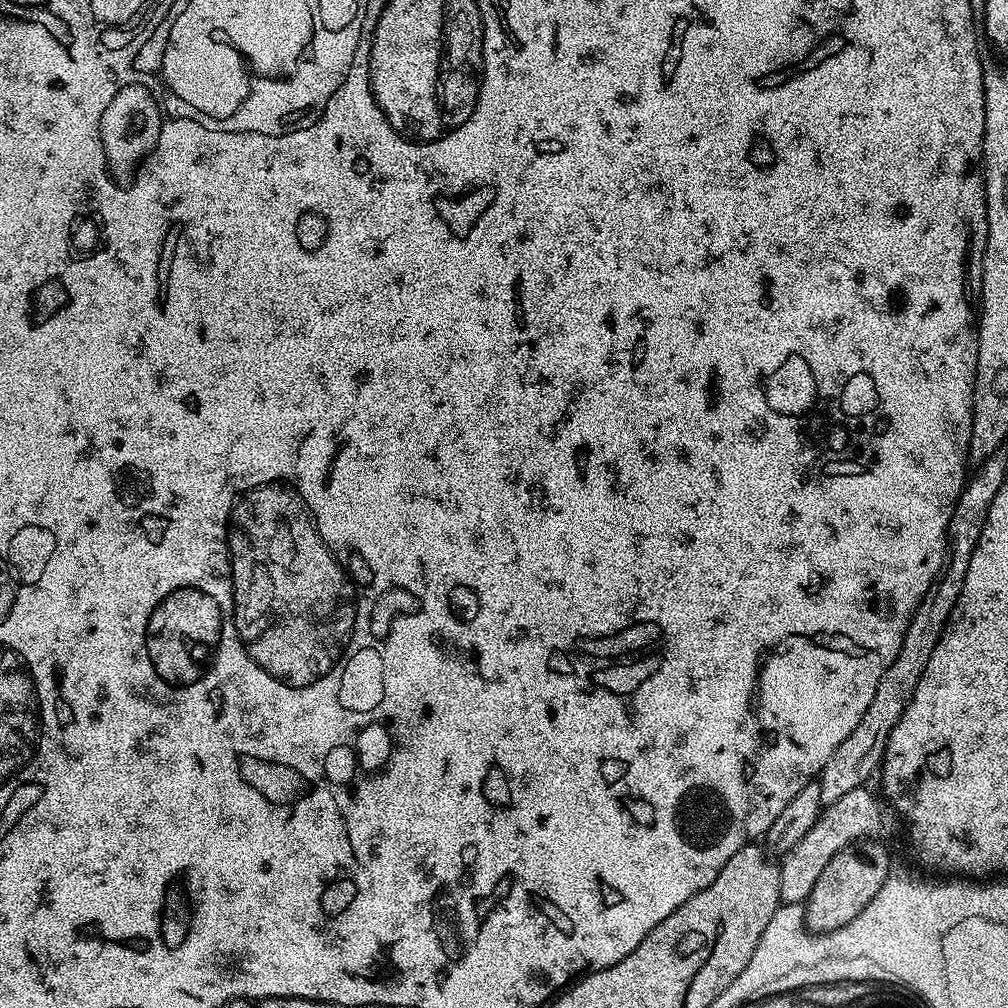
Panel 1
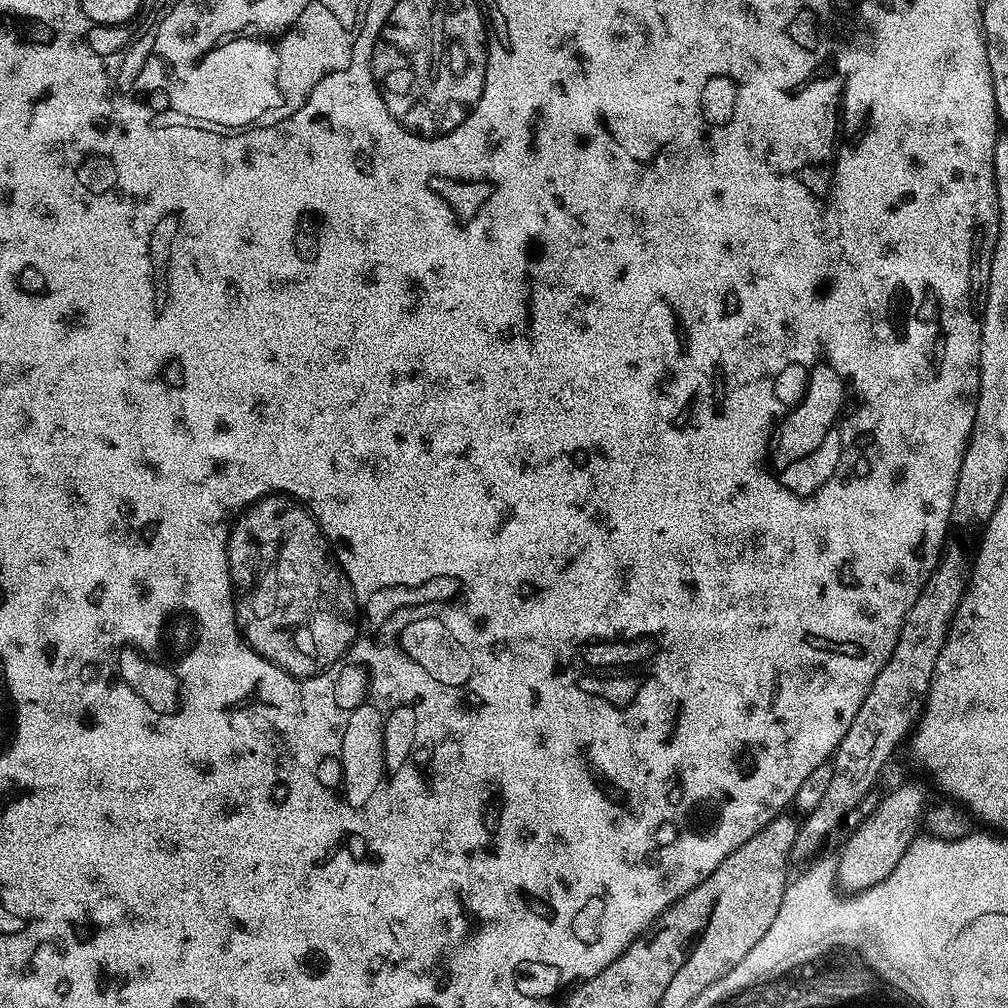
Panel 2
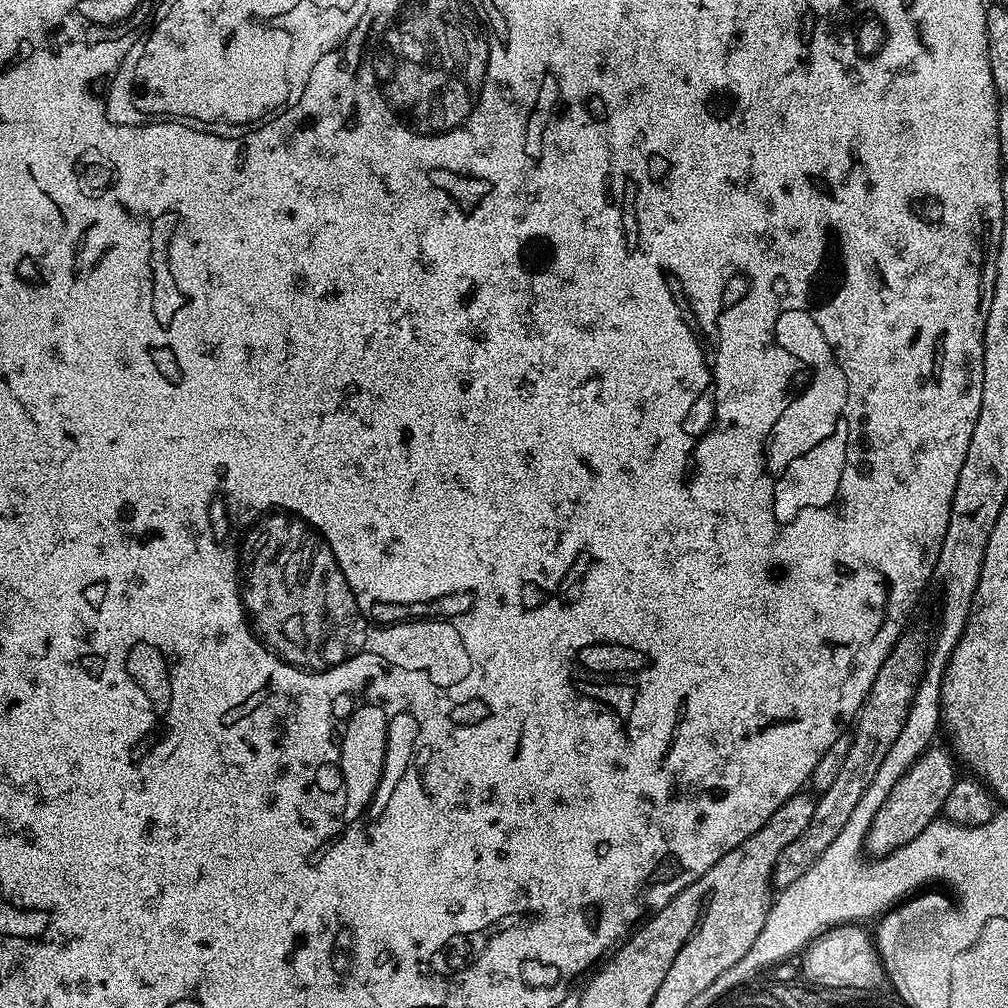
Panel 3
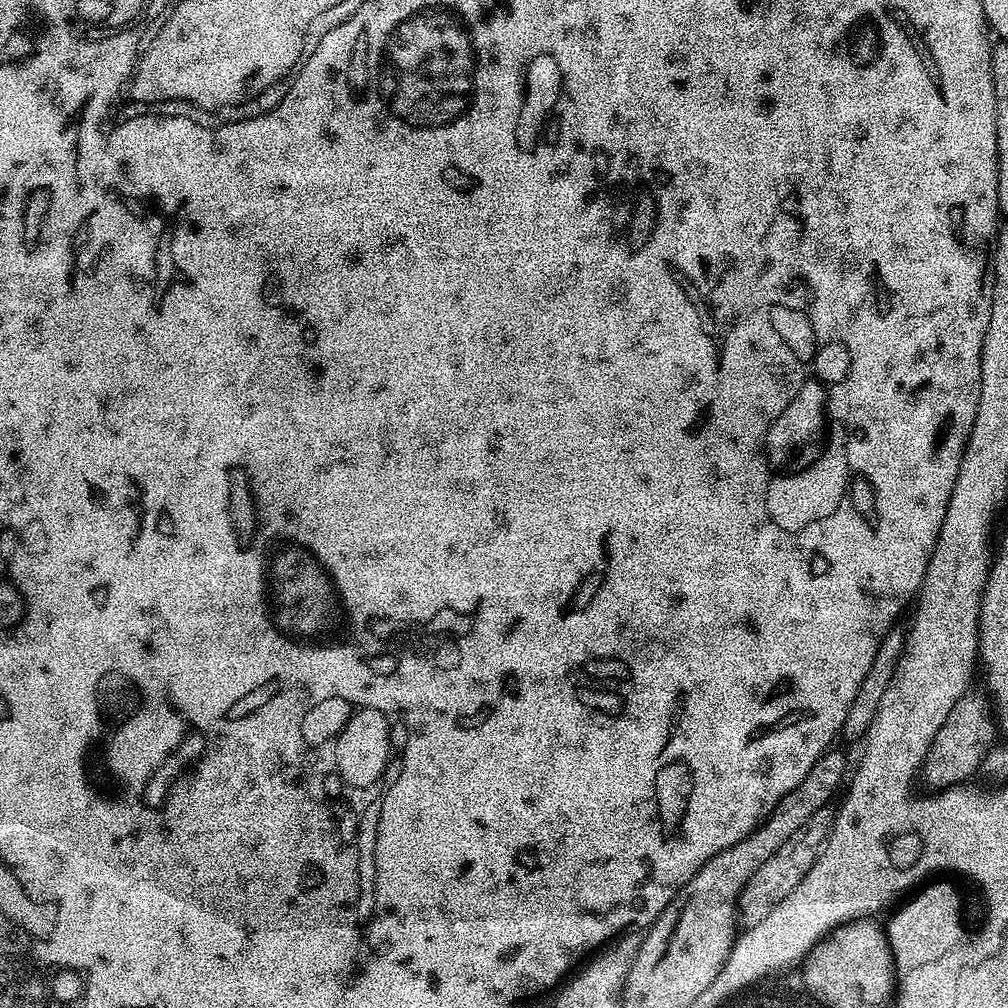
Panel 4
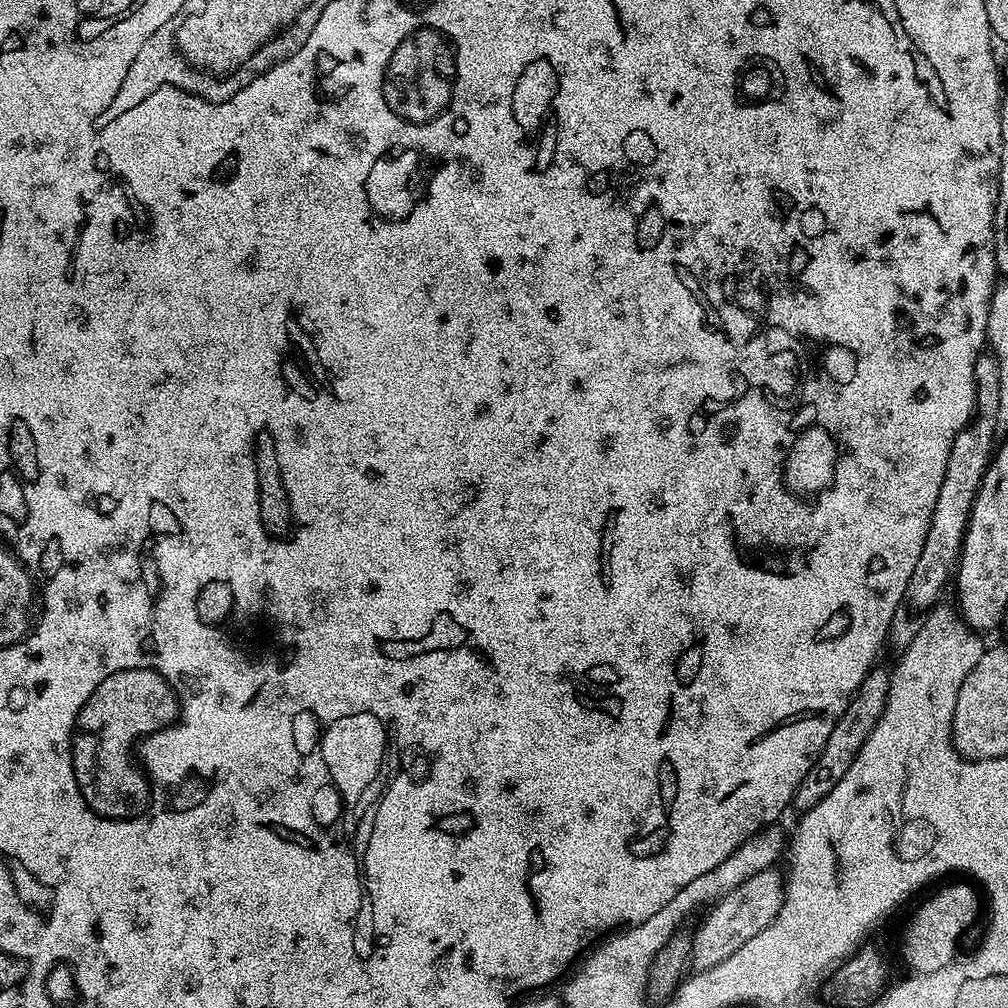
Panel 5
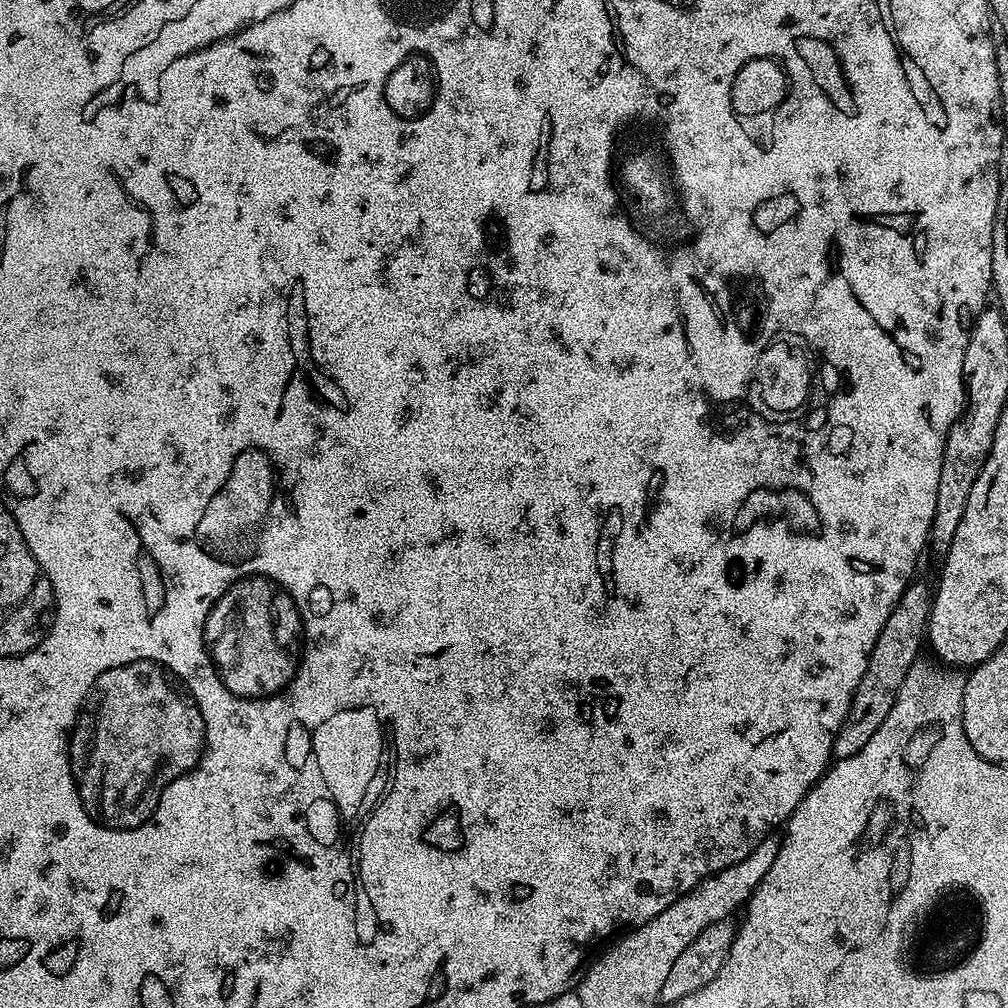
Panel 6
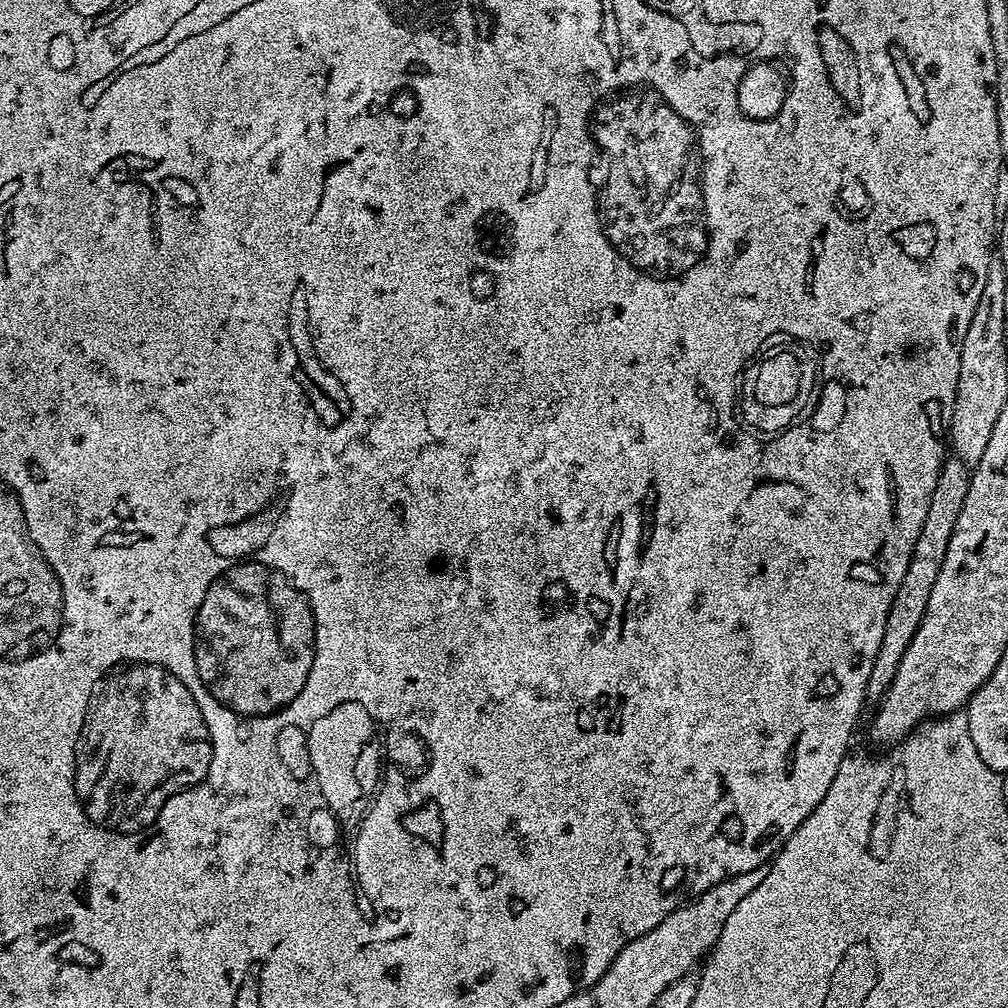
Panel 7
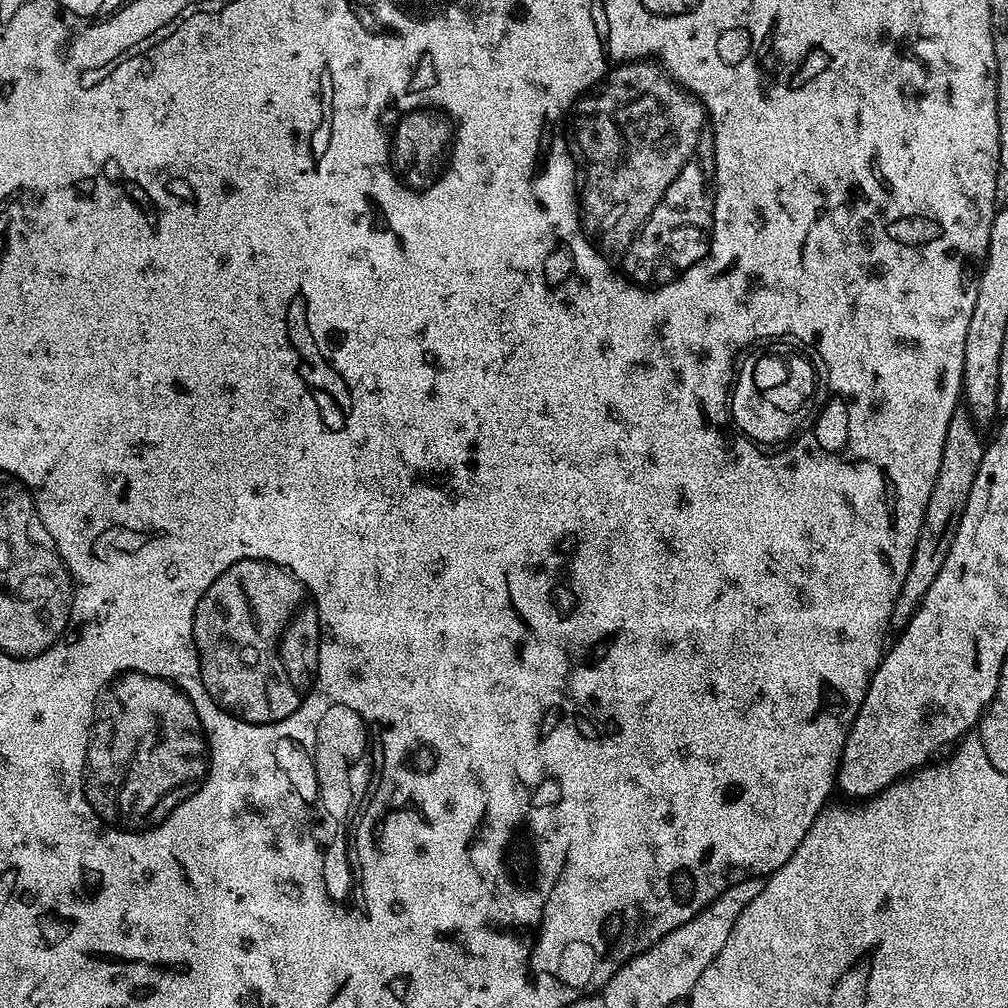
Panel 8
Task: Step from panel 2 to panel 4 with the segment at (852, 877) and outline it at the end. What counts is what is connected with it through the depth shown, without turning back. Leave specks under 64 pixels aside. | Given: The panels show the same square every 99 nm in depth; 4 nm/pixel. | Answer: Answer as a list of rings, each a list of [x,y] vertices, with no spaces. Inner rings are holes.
[[[969,690],[954,702],[954,710],[946,714],[946,722],[934,734],[934,742],[930,744],[930,750],[924,759],[922,769],[922,780],[929,784],[929,789],[943,790],[945,788],[954,788],[963,785],[972,775],[976,776],[980,771],[980,763],[986,758],[987,752],[998,744],[998,725],[994,715],[994,705],[983,691],[975,692]]]

